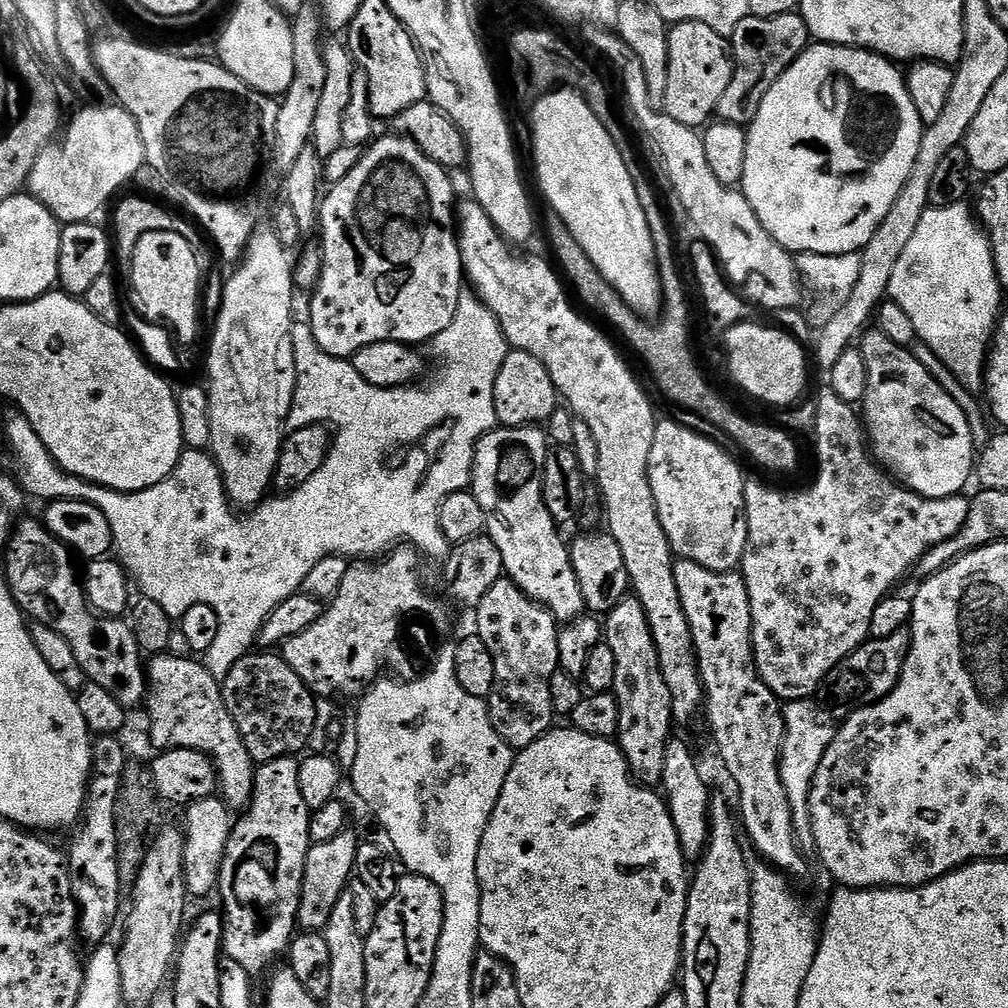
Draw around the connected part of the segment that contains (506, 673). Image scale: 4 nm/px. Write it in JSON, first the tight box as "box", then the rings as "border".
{"box":[474,578,560,750],"border":[[[501,578],[490,586],[486,598],[474,609],[476,616],[475,635],[486,642],[494,658],[494,690],[487,698],[488,717],[496,731],[513,750],[530,746],[542,738],[554,724],[554,713],[550,702],[550,678],[560,667],[558,662],[558,621],[547,608],[534,602],[514,581]]]}

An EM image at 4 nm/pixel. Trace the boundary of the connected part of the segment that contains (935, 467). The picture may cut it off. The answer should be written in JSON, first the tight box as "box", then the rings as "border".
{"box":[858,330,978,500],"border":[[[879,330],[863,333],[858,347],[866,362],[866,394],[862,401],[862,423],[877,461],[899,483],[931,500],[959,496],[974,476],[978,444],[972,441],[972,424],[964,408],[932,377],[932,372],[912,353],[898,346]]]}

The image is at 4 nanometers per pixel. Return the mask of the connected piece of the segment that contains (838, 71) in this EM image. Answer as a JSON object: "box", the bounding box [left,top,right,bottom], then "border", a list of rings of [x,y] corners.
{"box":[742,42,926,254],"border":[[[812,42],[804,49],[802,55],[788,67],[770,86],[766,98],[762,98],[762,106],[758,106],[758,114],[747,125],[747,140],[745,142],[745,166],[742,191],[750,202],[754,214],[758,214],[758,222],[787,252],[799,254],[846,254],[860,252],[870,238],[874,238],[874,230],[886,218],[890,206],[894,206],[894,198],[902,190],[910,170],[914,170],[914,158],[918,158],[918,146],[922,142],[922,134],[926,127],[920,120],[918,110],[908,93],[908,82],[903,71],[899,72],[897,65],[886,56],[870,52],[867,48],[848,48],[845,44],[830,44],[827,42]]]}

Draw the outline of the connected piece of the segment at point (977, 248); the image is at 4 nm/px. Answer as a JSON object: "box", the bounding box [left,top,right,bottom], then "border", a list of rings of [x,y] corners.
{"box":[888,203,1002,392],"border":[[[967,203],[941,208],[929,206],[922,214],[922,222],[918,222],[916,233],[910,237],[906,251],[894,266],[888,296],[898,302],[910,322],[914,322],[917,341],[924,343],[952,371],[953,378],[972,392],[979,388],[981,391],[986,384],[986,365],[1002,315],[1000,295],[1002,289],[994,266],[992,244],[973,209]]]}

